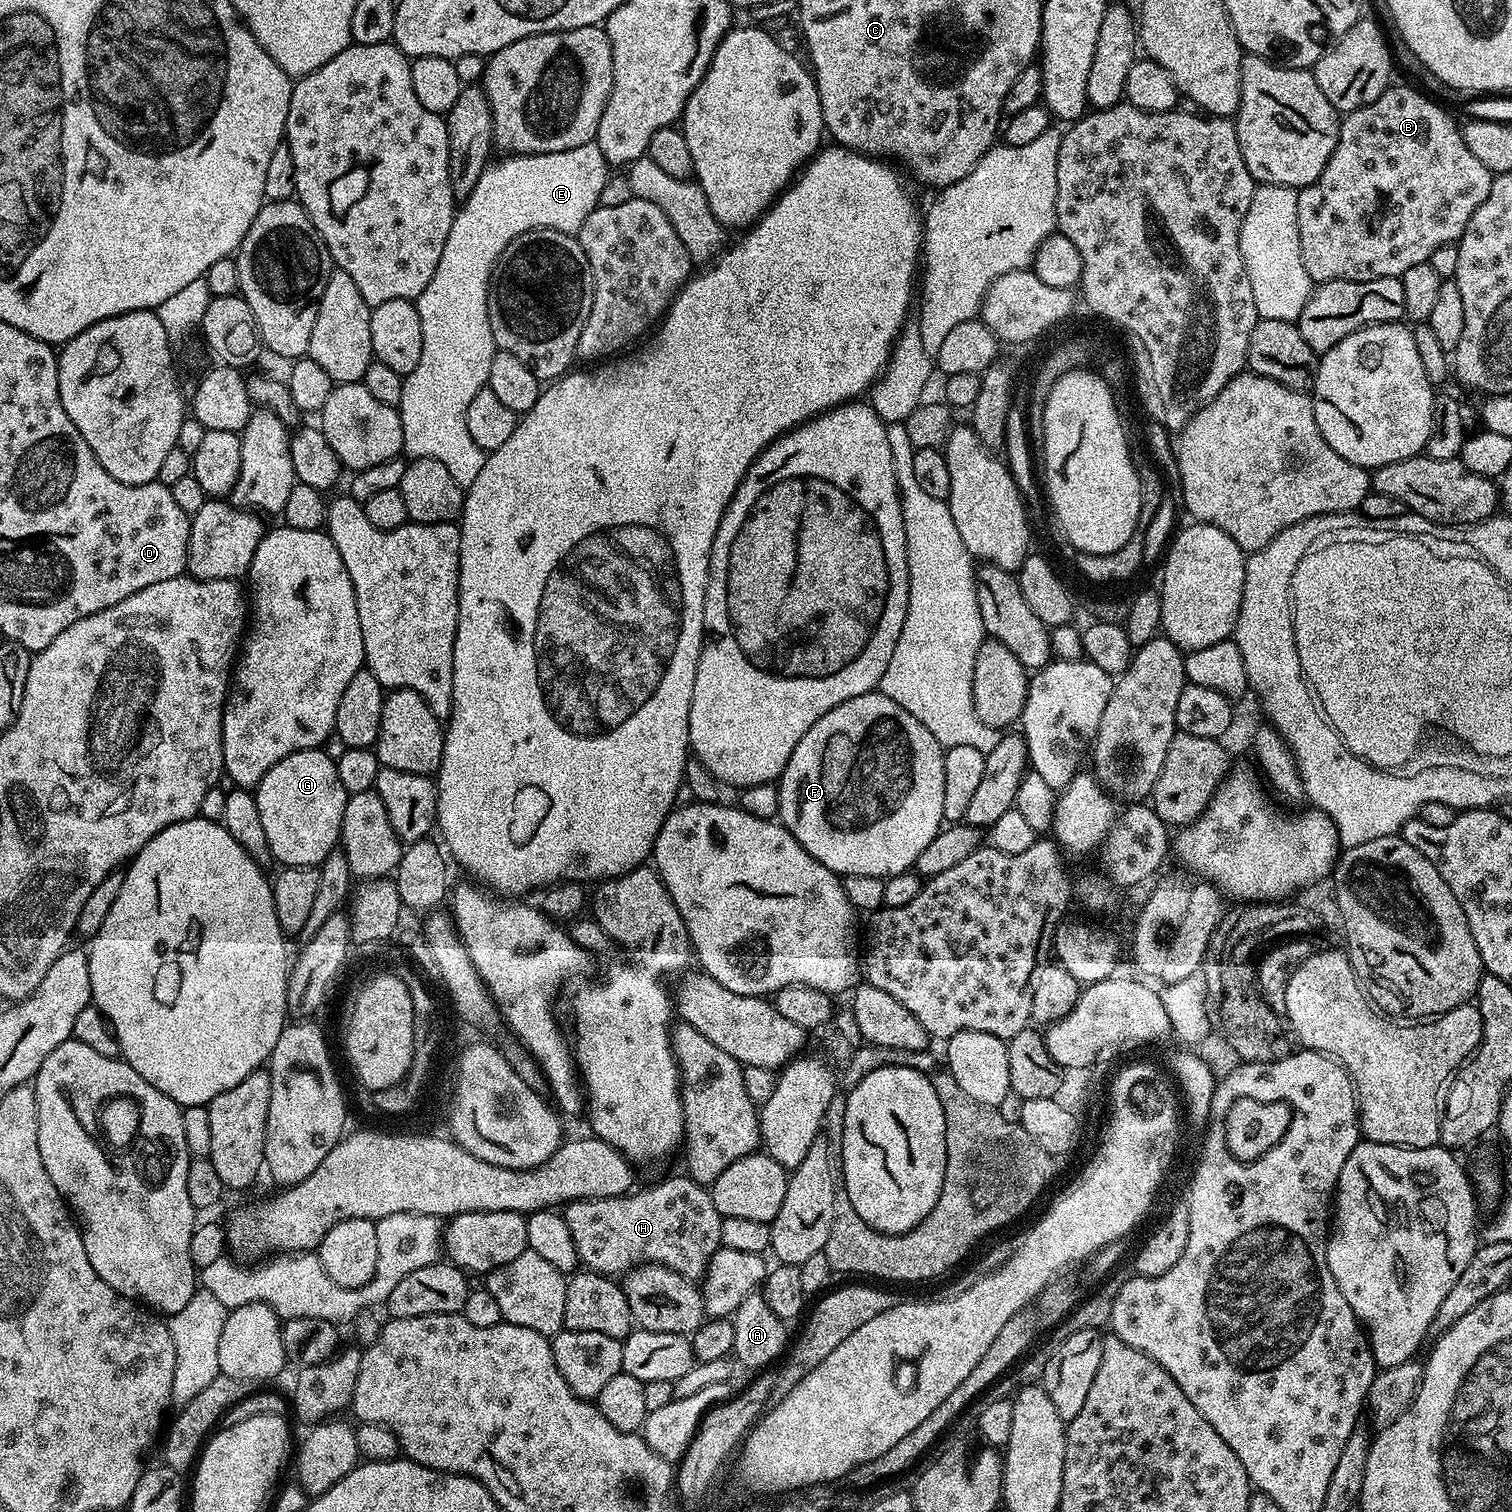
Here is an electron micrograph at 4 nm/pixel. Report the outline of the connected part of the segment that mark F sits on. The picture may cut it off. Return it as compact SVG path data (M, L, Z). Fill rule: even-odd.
M879 690L867 692L842 706L834 706L794 746L790 762L778 781L780 790L779 823L826 870L843 878L850 874L874 874L887 878L909 871L918 854L934 842L945 823L942 814L942 782L944 781L945 749L898 702L886 698Z

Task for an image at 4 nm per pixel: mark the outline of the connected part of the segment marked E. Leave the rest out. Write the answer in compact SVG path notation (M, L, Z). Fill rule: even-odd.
M594 142L574 146L570 150L551 152L550 154L530 154L529 156L508 154L500 159L504 160L498 161L497 164L496 161L489 163L482 174L482 178L478 178L478 186L474 186L471 194L463 197L456 216L452 219L450 234L446 238L446 246L442 246L442 258L438 258L438 270L434 270L434 278L430 278L426 290L422 290L422 294L417 296L414 301L418 310L418 318L422 322L422 358L418 358L418 366L414 366L412 373L404 377L402 398L398 409L402 422L402 434L404 435L404 452L412 458L425 456L426 458L434 458L434 462L442 462L442 466L446 466L446 470L450 470L454 482L458 482L458 486L463 489L472 484L474 478L478 478L478 473L484 465L485 453L477 449L474 438L470 438L470 430L466 430L466 410L470 406L474 394L478 394L478 390L482 390L487 385L490 362L498 351L488 325L488 282L492 278L492 267L498 262L502 250L506 250L506 246L510 246L510 242L514 242L514 238L518 238L523 232L529 232L535 228L549 228L559 232L579 233L582 222L586 222L586 218L598 207L602 186L606 186L610 175L610 165L606 162L606 158L602 158L602 150L598 150L598 146Z

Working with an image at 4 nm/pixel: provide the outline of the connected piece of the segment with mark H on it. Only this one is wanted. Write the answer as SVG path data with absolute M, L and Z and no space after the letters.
M687 1174L672 1176L669 1180L660 1180L657 1184L652 1184L649 1188L642 1189L641 1192L633 1190L626 1196L611 1196L610 1198L598 1198L597 1200L573 1200L572 1203L563 1205L562 1215L566 1226L570 1226L570 1238L574 1238L574 1246L580 1255L580 1264L585 1269L601 1272L604 1276L611 1276L613 1278L623 1277L630 1269L649 1263L666 1266L670 1270L682 1274L687 1280L696 1282L708 1271L708 1263L712 1255L722 1247L720 1242L722 1238L722 1218L718 1214L718 1206L714 1206L712 1193L705 1185L700 1184Z

